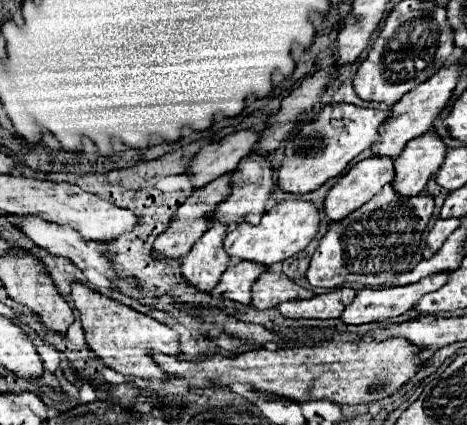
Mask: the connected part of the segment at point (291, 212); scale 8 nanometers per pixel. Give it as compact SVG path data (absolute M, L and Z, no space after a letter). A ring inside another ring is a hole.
M282 201L276 203L270 211L262 215L260 225L252 227L250 223L240 223L232 231L228 231L224 239L224 251L232 259L240 261L254 261L264 267L272 267L276 263L282 263L284 259L300 253L306 249L306 245L314 239L320 225L320 213L318 209L308 201Z

